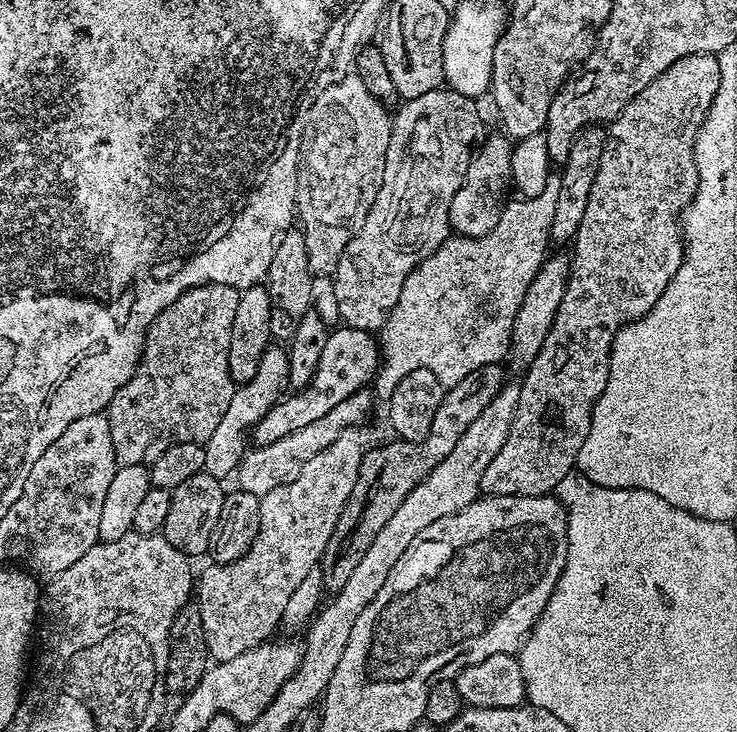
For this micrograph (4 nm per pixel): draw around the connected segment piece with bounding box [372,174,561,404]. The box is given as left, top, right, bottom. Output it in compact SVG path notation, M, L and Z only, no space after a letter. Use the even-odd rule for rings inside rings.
M552 174L544 192L534 197L515 197L505 203L502 218L490 234L470 237L459 234L449 238L428 259L410 273L399 301L380 330L382 365L372 383L373 397L382 404L392 400L398 382L414 370L430 369L446 388L456 385L473 370L501 363L511 351L514 320L525 300L526 290L548 257L554 211L561 189L561 178Z

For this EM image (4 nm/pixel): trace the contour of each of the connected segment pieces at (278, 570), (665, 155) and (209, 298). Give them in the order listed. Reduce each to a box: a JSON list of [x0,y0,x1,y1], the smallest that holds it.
[[194,428,366,661],[480,53,720,496],[106,284,240,466]]

